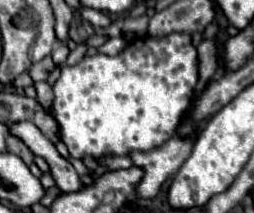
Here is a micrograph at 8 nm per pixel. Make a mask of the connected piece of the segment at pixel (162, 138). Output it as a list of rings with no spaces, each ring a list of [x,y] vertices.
[[[172,32],[164,38],[144,36],[130,42],[120,54],[106,56],[94,54],[82,58],[74,66],[62,66],[62,74],[54,84],[52,116],[58,122],[60,138],[66,144],[72,158],[92,156],[96,160],[104,156],[128,156],[134,150],[154,150],[172,138],[190,106],[192,90],[198,82],[198,52],[190,34]]]

